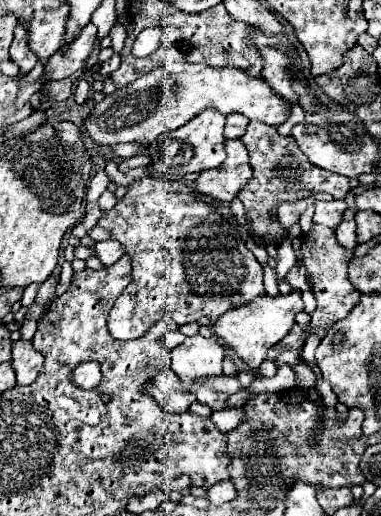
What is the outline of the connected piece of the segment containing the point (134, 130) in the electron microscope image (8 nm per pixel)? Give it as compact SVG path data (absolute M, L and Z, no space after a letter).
M173 63L139 77L127 87L117 89L113 95L107 95L93 107L83 127L85 135L93 139L95 145L137 141L143 147L149 147L157 137L183 127L189 119L207 107L217 109L223 115L241 113L247 119L257 119L275 127L291 115L289 103L285 103L267 83L249 77L239 69L215 69L201 63Z

